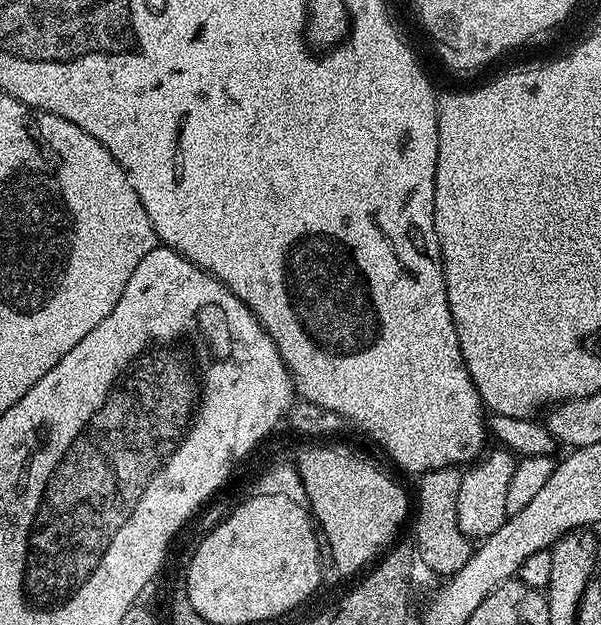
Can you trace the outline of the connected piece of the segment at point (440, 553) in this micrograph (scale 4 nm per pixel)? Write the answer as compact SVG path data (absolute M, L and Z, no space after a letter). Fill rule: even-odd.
M458 467L438 468L422 473L419 480L419 501L413 504L414 551L417 560L440 578L457 574L469 562L473 541L457 526L457 490L461 472Z

